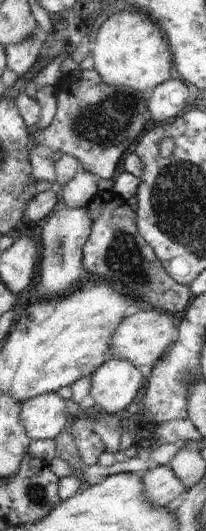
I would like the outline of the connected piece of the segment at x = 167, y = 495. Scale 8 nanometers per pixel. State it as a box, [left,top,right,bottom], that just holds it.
[141,465,186,506]

